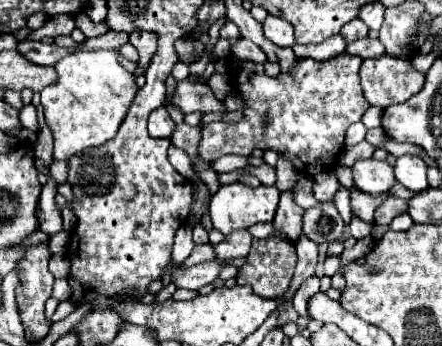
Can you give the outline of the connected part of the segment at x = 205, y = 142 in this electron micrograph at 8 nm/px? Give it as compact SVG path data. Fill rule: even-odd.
M341 53L341 55L337 55L337 57L333 57L333 59L329 59L329 61L315 61L315 59L311 58L298 58L298 64L296 67L288 71L287 73L281 73L276 77L267 77L265 73L263 73L263 65L255 65L255 63L237 63L237 59L233 59L235 63L229 63L229 71L233 71L233 79L237 79L237 91L239 91L239 95L245 99L245 103L247 103L247 107L245 107L245 117L239 122L231 123L230 127L228 127L228 122L214 121L204 126L201 130L201 143L199 143L199 147L201 147L201 157L205 159L205 161L209 161L209 163L213 163L213 161L217 161L221 155L229 155L229 153L233 153L233 155L251 155L251 151L253 149L273 149L273 151L283 151L289 159L291 159L291 163L295 165L295 169L299 171L299 173L303 173L303 175L317 175L319 171L331 171L333 169L333 157L337 157L341 151L343 151L343 139L345 139L345 131L347 131L347 127L351 125L351 123L357 123L357 121L361 121L361 117L363 117L363 113L369 109L369 103L367 103L367 99L363 97L363 91L361 91L361 85L359 85L359 75L357 75L357 71L359 71L359 67L361 67L361 59L357 59L357 57L351 57L351 55L345 55L345 53ZM265 115L269 115L269 127L261 127L261 121L263 121L263 117Z

